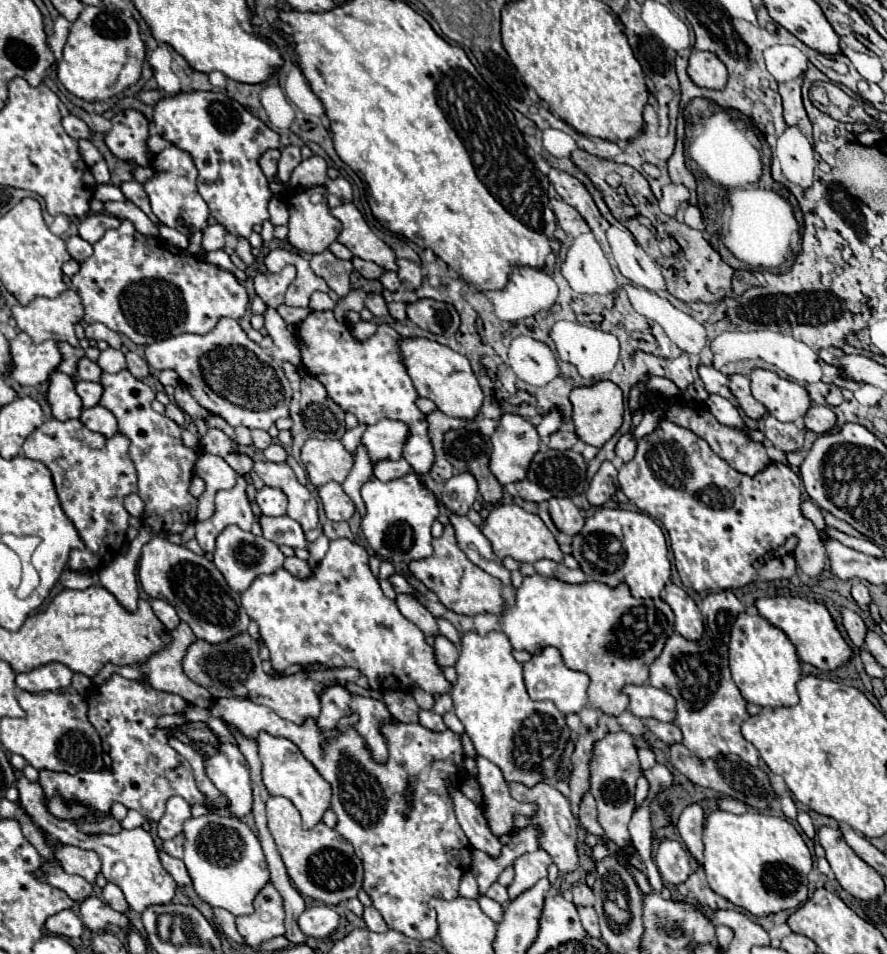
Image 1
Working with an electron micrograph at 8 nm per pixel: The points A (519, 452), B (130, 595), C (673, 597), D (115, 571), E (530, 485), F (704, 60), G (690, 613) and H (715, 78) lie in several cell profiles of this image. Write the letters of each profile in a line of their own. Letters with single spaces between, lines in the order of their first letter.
A
B D
C G
E
F H

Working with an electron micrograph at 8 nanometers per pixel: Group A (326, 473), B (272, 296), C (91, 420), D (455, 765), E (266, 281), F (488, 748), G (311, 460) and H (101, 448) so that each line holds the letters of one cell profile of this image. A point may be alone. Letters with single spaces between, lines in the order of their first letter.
A G
B E
C
D
F
H

